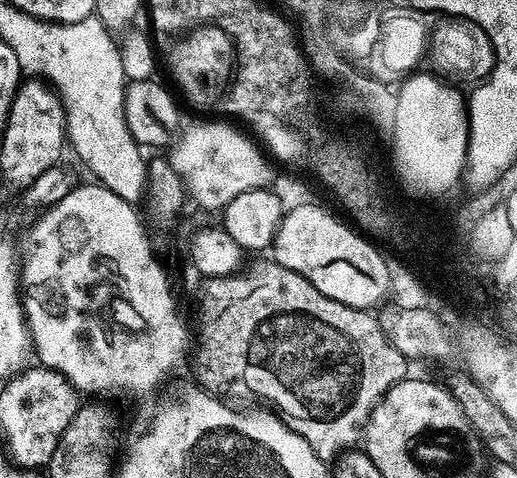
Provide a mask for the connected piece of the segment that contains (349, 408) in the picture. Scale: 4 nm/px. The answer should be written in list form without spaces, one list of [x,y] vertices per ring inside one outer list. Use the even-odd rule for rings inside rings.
[[[275,261],[268,262],[251,268],[249,272],[246,270],[244,273],[204,280],[205,296],[201,299],[201,345],[197,355],[197,377],[202,383],[200,383],[200,386],[206,392],[218,397],[225,397],[225,394],[229,391],[229,383],[242,383],[251,394],[266,399],[270,403],[268,406],[271,408],[272,414],[281,419],[283,425],[287,425],[295,433],[299,433],[299,437],[307,440],[311,445],[311,449],[315,449],[315,453],[320,459],[326,461],[336,460],[345,451],[356,448],[362,442],[365,426],[377,402],[400,379],[406,378],[405,366],[407,366],[407,360],[403,353],[395,349],[395,345],[384,335],[376,314],[359,307],[343,305],[339,301],[331,301],[331,297],[319,293],[319,289],[315,289],[315,285],[311,285],[311,281],[307,281],[299,273],[281,267]]]

